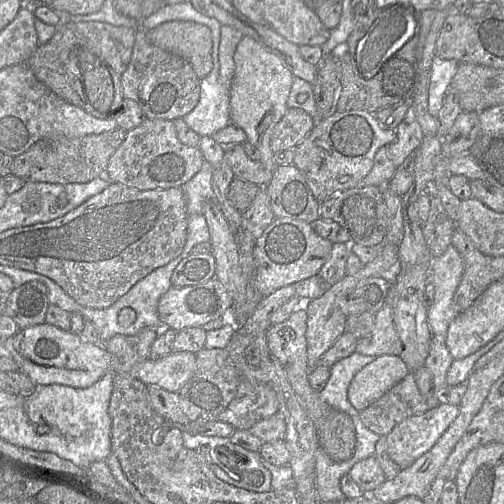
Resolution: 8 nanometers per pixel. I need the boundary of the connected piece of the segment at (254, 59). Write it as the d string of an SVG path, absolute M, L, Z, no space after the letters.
M243 36L237 45L235 54L235 74L230 87L230 119L241 127L246 135L247 142L253 144L260 153L259 161L268 170L274 171L276 164L274 161L274 153L270 147L271 134L274 127L282 119L288 110L287 99L292 87L294 75L283 64L280 58L272 53L267 47L249 36Z

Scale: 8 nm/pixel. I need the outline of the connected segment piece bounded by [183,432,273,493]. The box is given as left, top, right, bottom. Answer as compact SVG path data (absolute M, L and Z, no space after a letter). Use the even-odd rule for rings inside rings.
M183 432L184 446L188 449L208 448L210 451L215 450L215 456L219 459L221 467L216 464L211 465L212 472L220 480L253 492L270 492L273 491L270 471L264 467L265 461L258 452L247 450L239 445L233 444L228 437L204 436L199 433ZM219 447L224 449L219 450Z

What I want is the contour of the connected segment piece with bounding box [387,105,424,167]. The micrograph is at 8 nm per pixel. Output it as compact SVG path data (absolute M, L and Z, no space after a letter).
M408 105L408 112L396 128L396 139L387 146L387 156L396 167L420 147L424 138L413 109Z

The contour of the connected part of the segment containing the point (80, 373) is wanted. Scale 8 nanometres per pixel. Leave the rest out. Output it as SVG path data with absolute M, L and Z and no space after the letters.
M47 322L21 328L15 335L2 341L19 366L37 385L62 384L87 388L112 370L114 358L100 344L91 344L70 330L65 331Z

